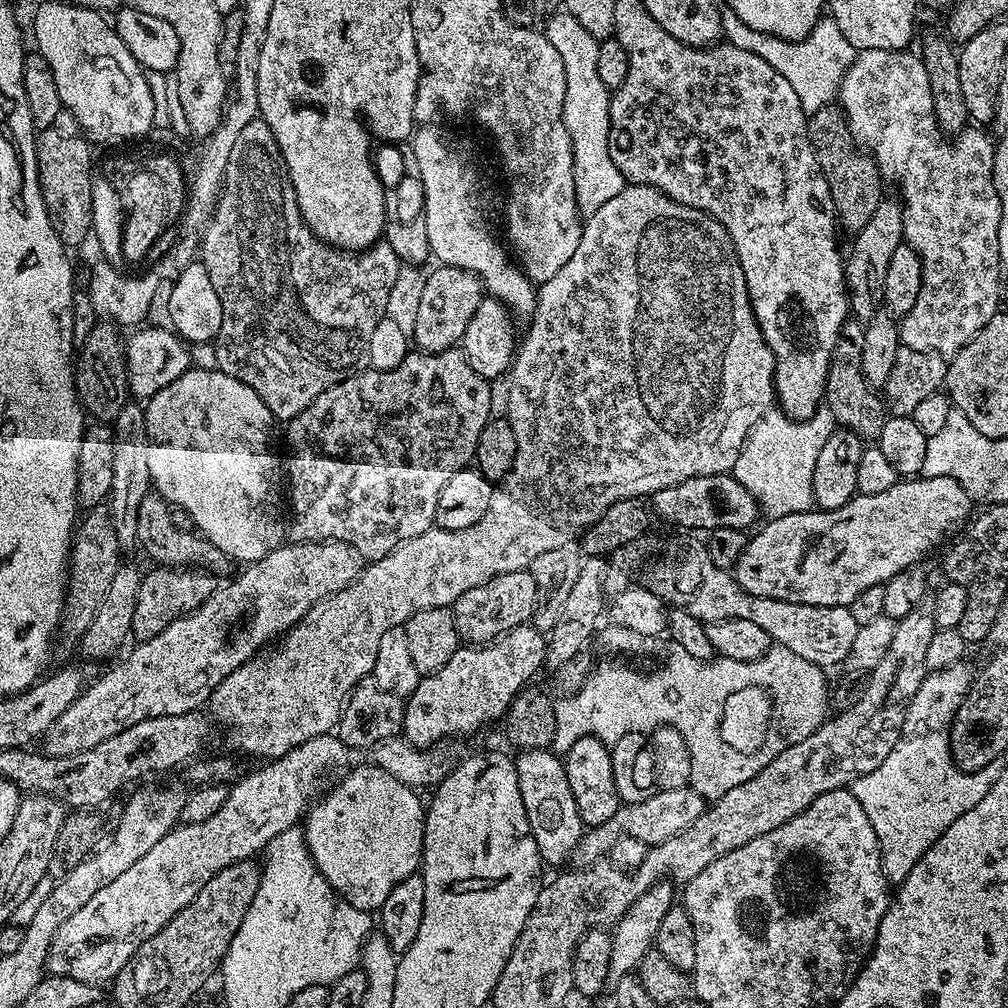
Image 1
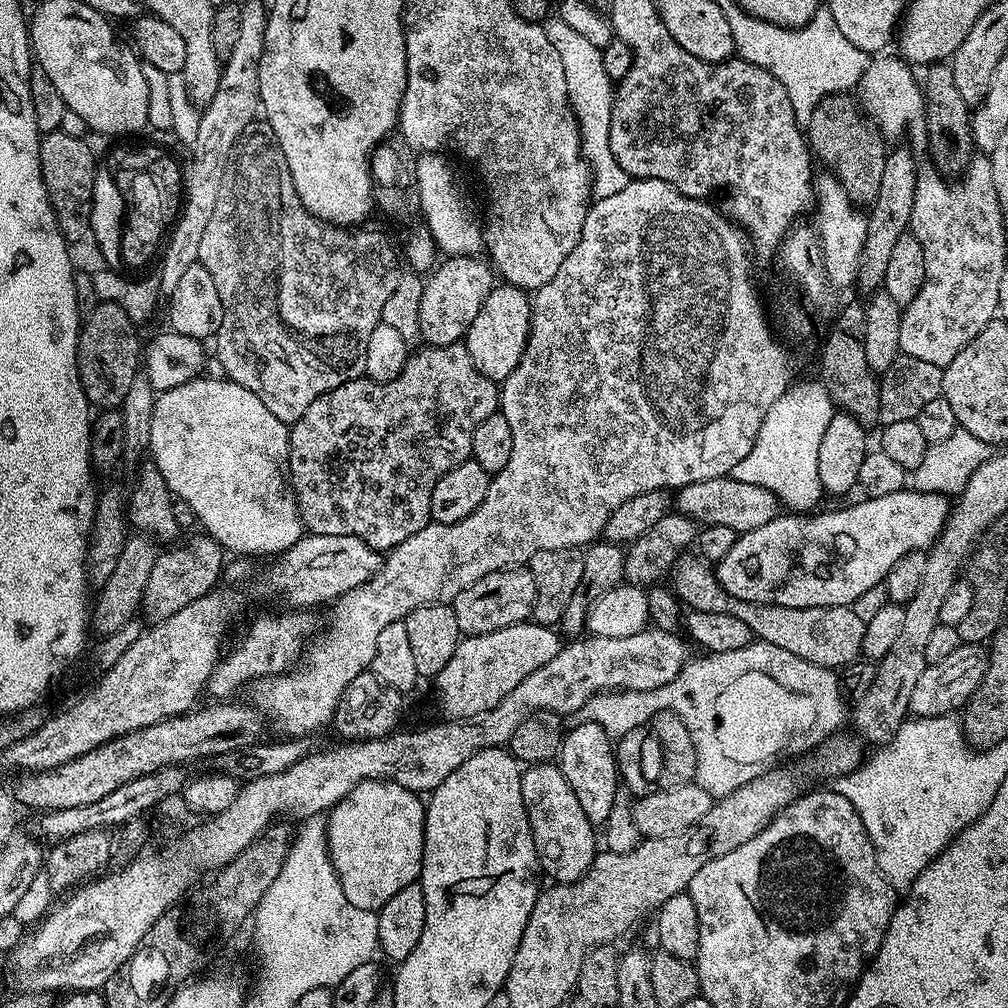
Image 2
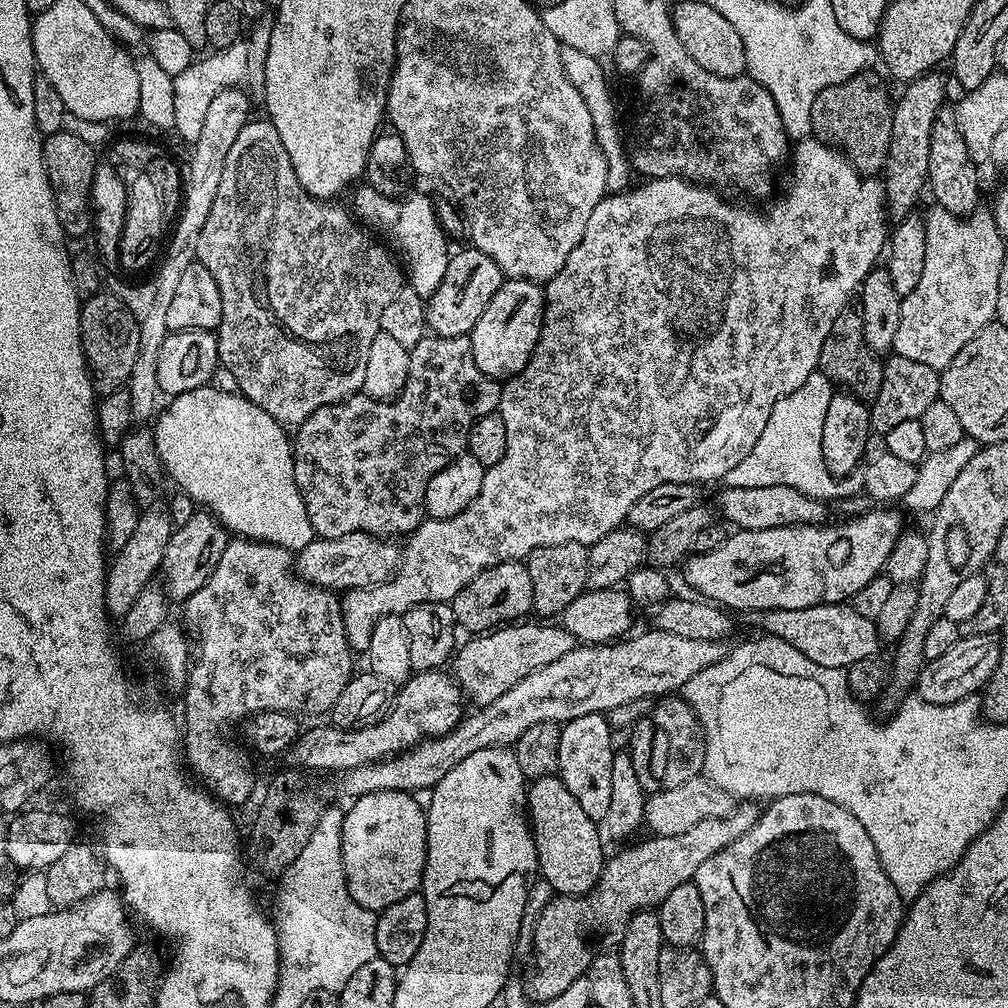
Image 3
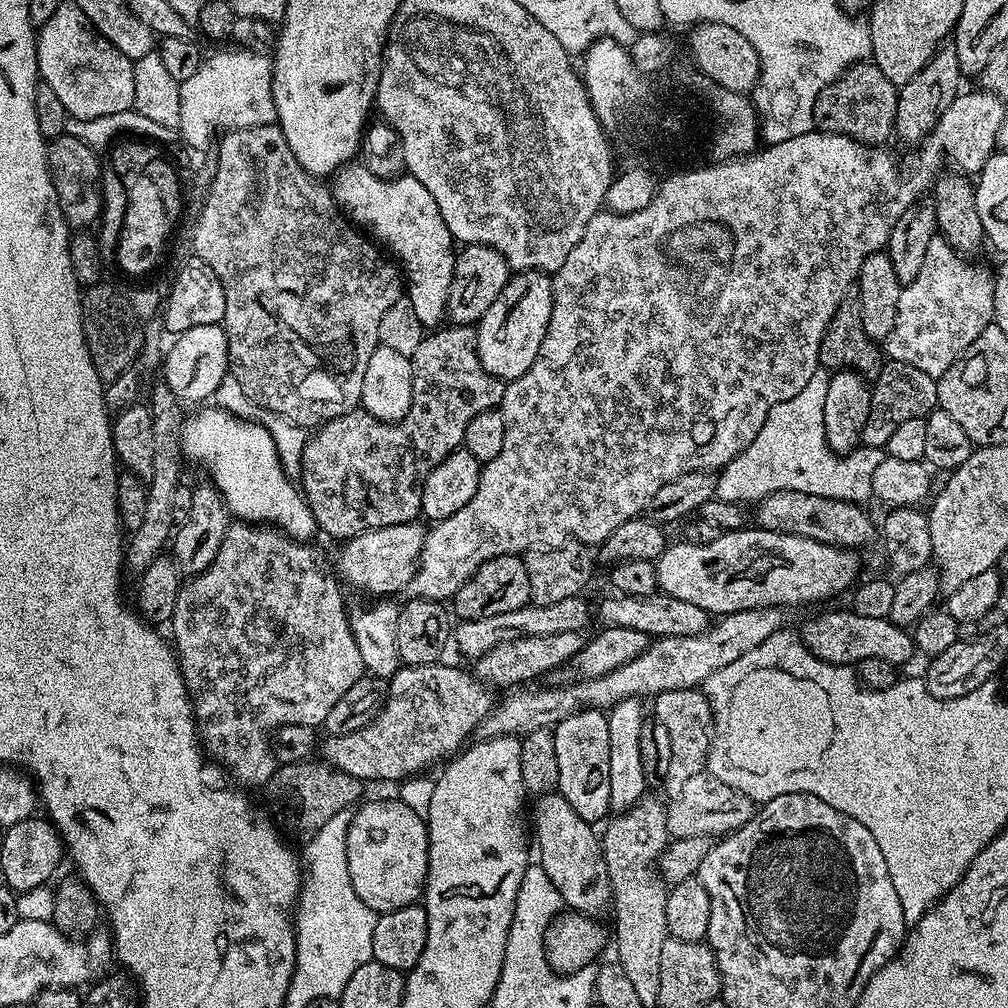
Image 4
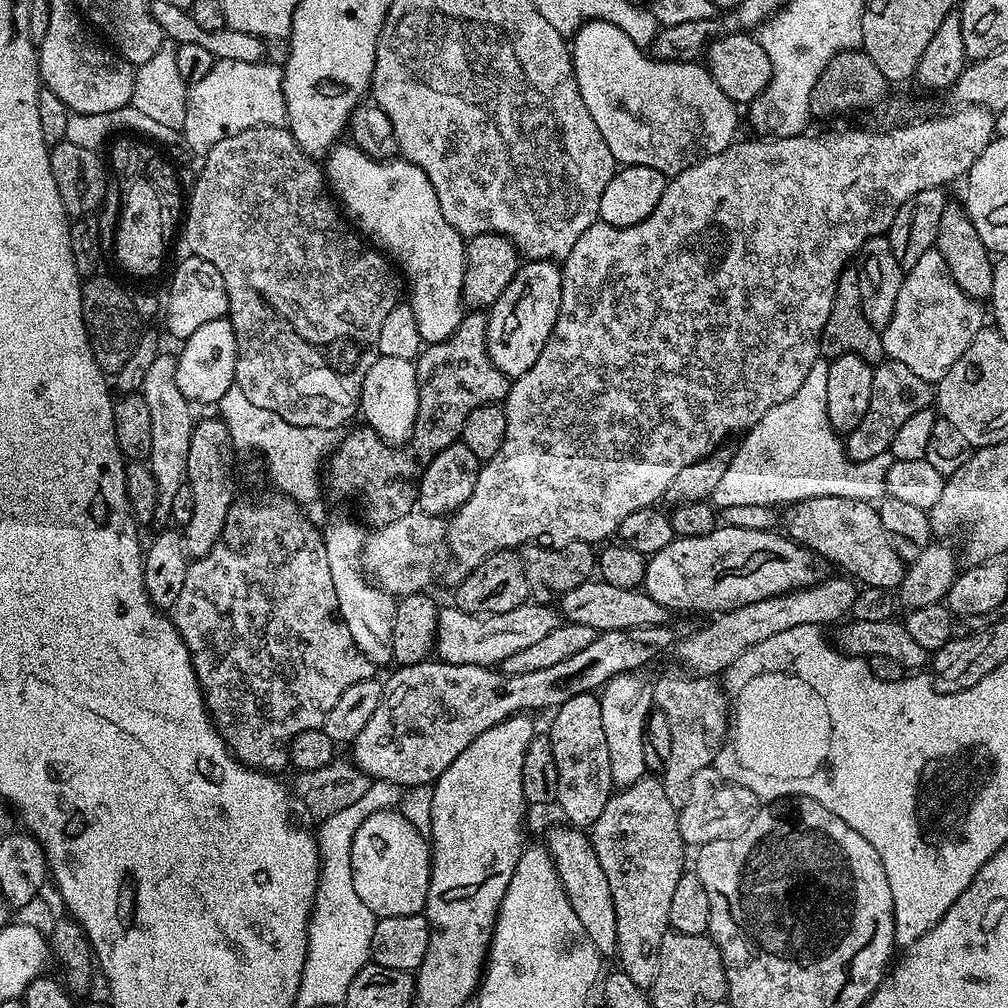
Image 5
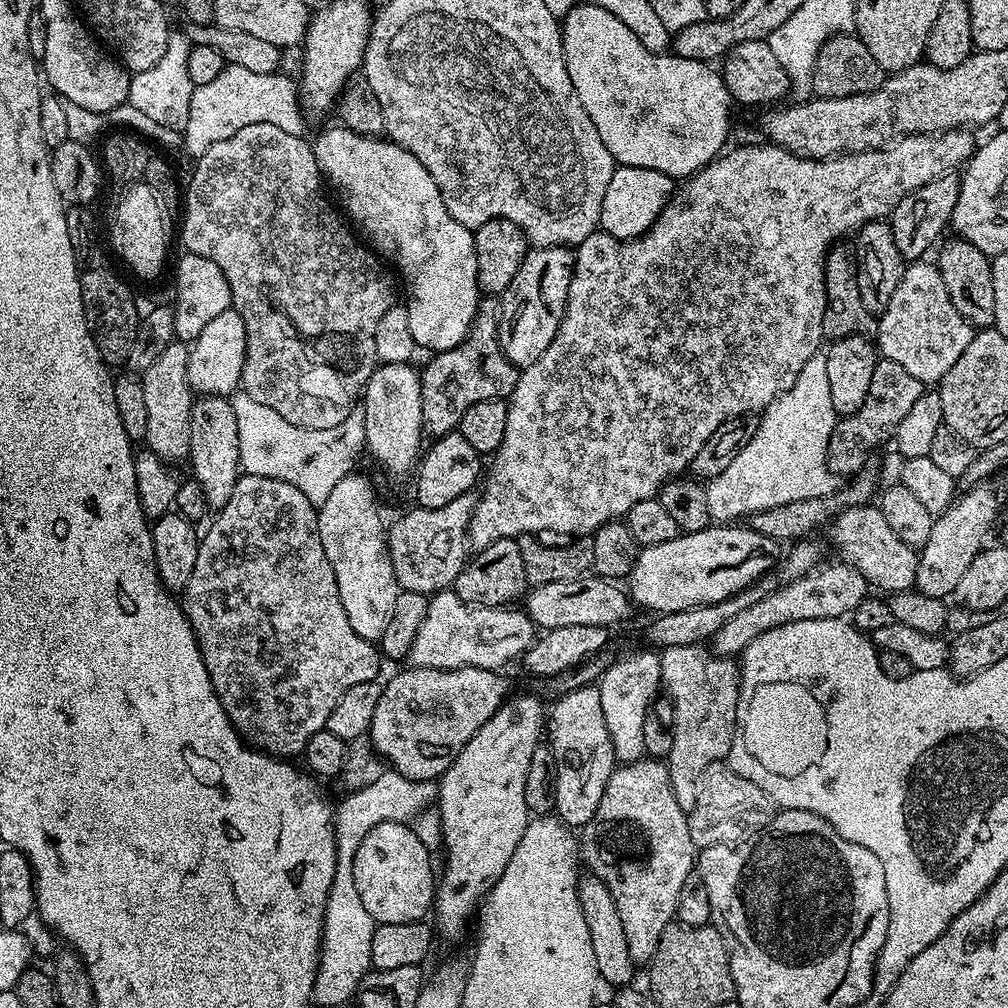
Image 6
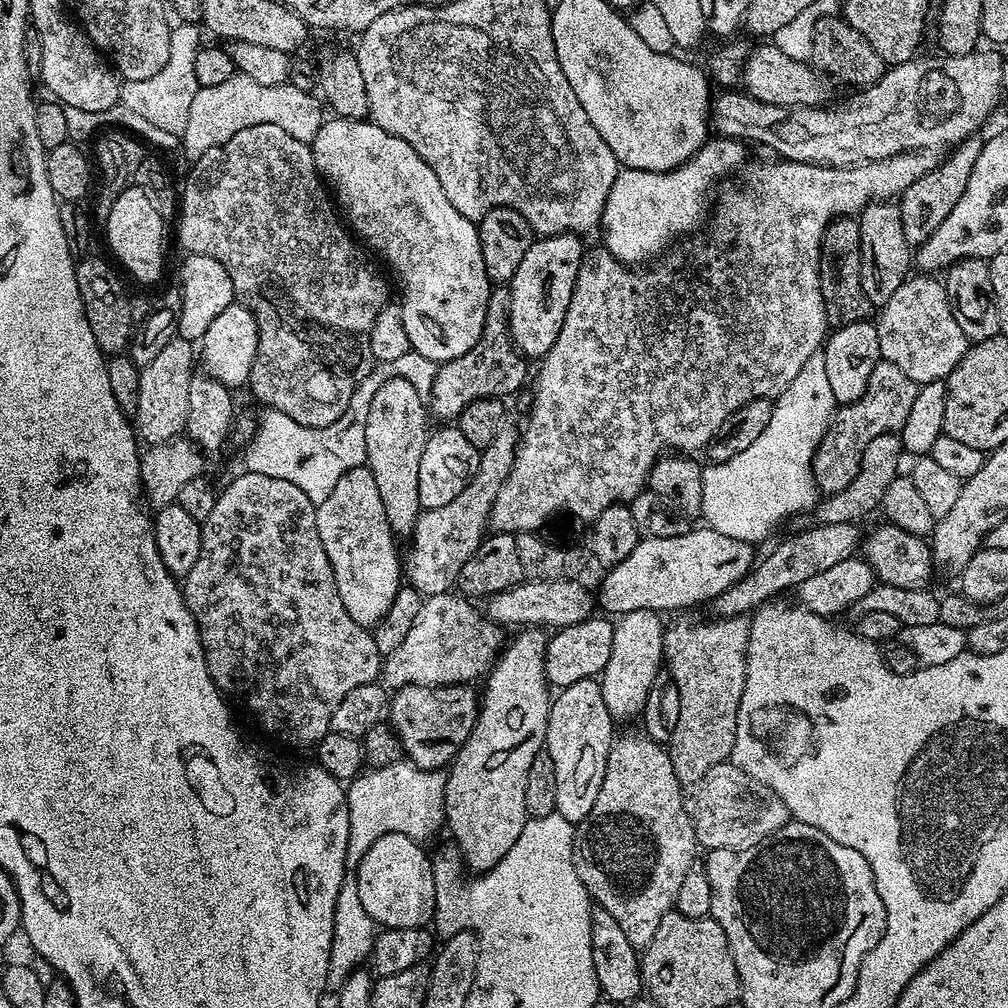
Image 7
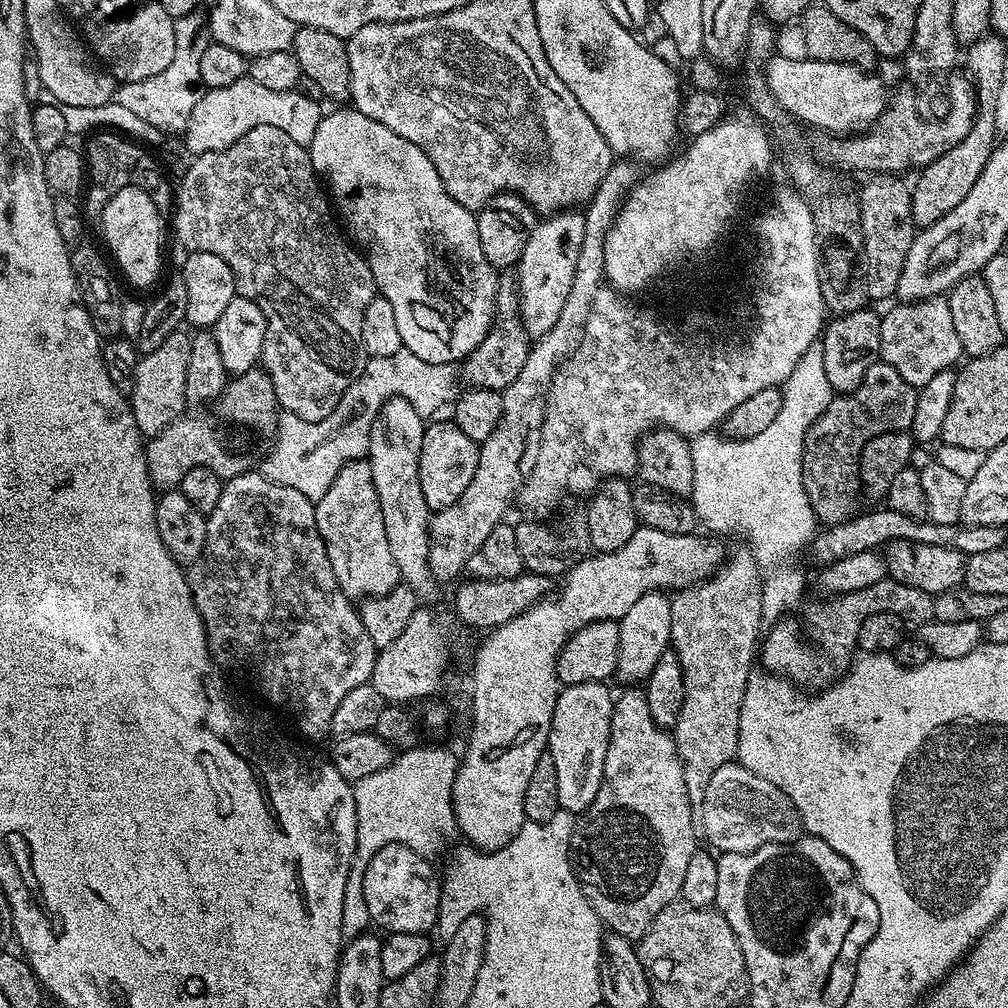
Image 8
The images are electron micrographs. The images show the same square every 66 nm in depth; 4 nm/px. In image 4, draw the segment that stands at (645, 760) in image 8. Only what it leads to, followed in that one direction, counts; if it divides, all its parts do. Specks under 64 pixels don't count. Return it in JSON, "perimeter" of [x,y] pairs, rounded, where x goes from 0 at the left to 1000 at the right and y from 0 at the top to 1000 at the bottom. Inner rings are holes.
{"perimeter":[[[647,788],[640,789],[628,802],[608,809],[602,817],[603,822],[597,825],[597,836],[611,901],[609,940],[611,937],[613,954],[617,962],[621,962],[629,982],[633,982],[633,990],[637,990],[640,998],[647,998],[651,995],[657,962],[657,935],[665,931],[661,919],[664,878],[653,860],[655,848],[665,836],[660,795],[650,794]]]}

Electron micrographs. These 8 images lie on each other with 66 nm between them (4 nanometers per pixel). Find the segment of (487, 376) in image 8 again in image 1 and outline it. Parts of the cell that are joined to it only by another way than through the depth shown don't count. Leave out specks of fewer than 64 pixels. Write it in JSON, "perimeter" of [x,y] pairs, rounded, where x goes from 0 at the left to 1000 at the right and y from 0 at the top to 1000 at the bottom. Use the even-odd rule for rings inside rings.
{"perimeter":[[[455,344],[447,345],[441,349],[406,348],[405,354],[391,367],[375,369],[372,367],[358,367],[351,373],[345,373],[339,379],[319,387],[304,407],[297,409],[290,417],[285,418],[286,446],[288,456],[286,458],[286,472],[284,468],[284,480],[286,490],[290,498],[290,524],[288,520],[288,532],[291,537],[304,536],[334,536],[343,538],[355,546],[355,550],[362,557],[377,556],[383,550],[387,550],[399,538],[407,534],[415,534],[415,530],[424,528],[433,519],[433,507],[435,506],[435,490],[438,490],[438,482],[450,474],[458,465],[465,463],[472,455],[472,443],[474,442],[474,431],[478,431],[480,424],[484,422],[488,409],[488,385],[489,382],[479,377],[471,367],[462,359],[462,351]]]}

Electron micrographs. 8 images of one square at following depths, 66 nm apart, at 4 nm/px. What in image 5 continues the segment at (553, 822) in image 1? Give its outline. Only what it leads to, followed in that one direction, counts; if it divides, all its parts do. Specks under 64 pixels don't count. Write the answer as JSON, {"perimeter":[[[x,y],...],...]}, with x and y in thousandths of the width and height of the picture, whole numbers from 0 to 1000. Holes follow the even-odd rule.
{"perimeter":[[[570,819],[559,820],[546,822],[542,834],[554,871],[562,883],[562,891],[565,891],[565,899],[569,899],[569,907],[573,907],[582,936],[590,938],[596,949],[610,949],[613,911],[609,907],[609,891],[605,891],[605,875],[601,875],[601,866],[593,855],[593,847],[589,847],[584,826]]]}

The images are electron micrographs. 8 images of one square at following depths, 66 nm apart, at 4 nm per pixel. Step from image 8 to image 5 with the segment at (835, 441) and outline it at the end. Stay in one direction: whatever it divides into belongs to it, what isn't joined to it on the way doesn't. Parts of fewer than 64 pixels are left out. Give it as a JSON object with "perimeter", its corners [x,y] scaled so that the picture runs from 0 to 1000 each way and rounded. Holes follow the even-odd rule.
{"perimeter":[[[880,355],[874,357],[865,367],[863,407],[859,407],[855,419],[851,419],[851,423],[847,423],[847,427],[840,430],[840,455],[852,458],[882,447],[891,426],[905,412],[911,411],[911,407],[925,405],[926,401],[927,385],[922,378],[911,375],[911,371],[907,371],[907,367],[902,367],[900,363],[895,363],[895,359]]]}

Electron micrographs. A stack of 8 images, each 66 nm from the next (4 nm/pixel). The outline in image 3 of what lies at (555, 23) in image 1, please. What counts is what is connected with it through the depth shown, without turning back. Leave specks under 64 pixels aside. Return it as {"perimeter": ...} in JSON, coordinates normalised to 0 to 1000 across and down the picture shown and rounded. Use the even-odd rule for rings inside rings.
{"perimeter":[[[560,48],[558,62],[562,69],[562,77],[569,81],[569,89],[577,93],[577,101],[581,101],[581,109],[585,109],[585,121],[589,121],[589,137],[597,149],[597,157],[601,157],[601,185],[603,190],[610,192],[624,186],[623,178],[629,175],[621,143],[615,140],[615,123],[611,120],[611,103],[607,100],[607,91],[603,88],[603,79],[599,76],[599,67],[592,57],[579,54],[577,50]]]}

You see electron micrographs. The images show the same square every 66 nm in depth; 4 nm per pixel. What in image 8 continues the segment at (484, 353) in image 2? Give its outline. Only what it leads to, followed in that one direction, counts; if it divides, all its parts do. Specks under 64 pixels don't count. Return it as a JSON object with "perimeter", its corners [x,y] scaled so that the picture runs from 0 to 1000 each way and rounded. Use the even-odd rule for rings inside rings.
{"perimeter":[[[561,208],[537,217],[528,227],[522,240],[522,248],[511,267],[516,278],[516,311],[525,334],[541,333],[550,323],[550,319],[554,319],[554,312],[558,312],[558,304],[562,304],[562,294],[565,292],[565,282],[569,280],[569,268],[573,268],[573,251],[577,248],[578,235],[579,215],[571,208]]]}

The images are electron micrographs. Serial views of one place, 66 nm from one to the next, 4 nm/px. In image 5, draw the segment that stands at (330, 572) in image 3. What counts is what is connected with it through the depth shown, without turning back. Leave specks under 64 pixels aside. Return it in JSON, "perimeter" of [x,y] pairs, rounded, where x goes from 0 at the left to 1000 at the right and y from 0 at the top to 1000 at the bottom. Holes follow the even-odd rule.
{"perimeter":[[[411,506],[403,510],[403,514],[395,514],[395,518],[387,518],[383,522],[372,525],[362,535],[361,544],[357,547],[357,561],[361,563],[362,572],[394,593],[410,591],[428,584],[429,574],[437,563],[437,555],[444,548],[444,521],[445,517],[439,512],[428,512]]]}

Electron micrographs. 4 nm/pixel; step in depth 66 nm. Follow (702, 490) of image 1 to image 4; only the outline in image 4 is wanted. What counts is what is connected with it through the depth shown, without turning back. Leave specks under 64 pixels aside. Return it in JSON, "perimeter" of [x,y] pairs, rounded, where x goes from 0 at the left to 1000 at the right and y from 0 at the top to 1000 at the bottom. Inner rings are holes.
{"perimeter":[[[772,486],[758,493],[748,504],[749,523],[772,530],[788,530],[796,534],[808,534],[816,540],[829,540],[832,544],[848,545],[865,532],[865,516],[856,508],[852,499],[844,496],[828,496],[822,492],[800,490],[792,486]]]}

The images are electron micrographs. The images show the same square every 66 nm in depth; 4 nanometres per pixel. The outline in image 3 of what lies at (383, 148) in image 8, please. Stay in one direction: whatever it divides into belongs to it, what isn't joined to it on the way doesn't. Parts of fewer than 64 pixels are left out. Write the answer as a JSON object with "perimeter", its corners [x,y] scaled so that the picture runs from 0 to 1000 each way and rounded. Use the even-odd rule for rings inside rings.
{"perimeter":[[[367,185],[360,186],[354,186],[348,191],[348,194],[350,193],[348,205],[351,210],[353,205],[352,213],[356,221],[364,224],[374,235],[380,236],[396,251],[399,255],[400,269],[403,271],[404,285],[415,288],[415,292],[422,296],[429,294],[435,288],[435,280],[438,280],[438,275],[442,272],[446,253],[445,235],[437,222],[434,203],[432,201],[429,203],[429,198],[425,194],[406,192],[390,196]]]}

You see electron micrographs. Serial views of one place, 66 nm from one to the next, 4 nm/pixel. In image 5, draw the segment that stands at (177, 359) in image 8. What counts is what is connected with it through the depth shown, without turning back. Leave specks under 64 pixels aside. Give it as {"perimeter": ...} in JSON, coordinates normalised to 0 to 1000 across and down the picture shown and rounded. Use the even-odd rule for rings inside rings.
{"perimeter":[[[156,351],[149,367],[145,367],[145,379],[141,392],[145,395],[145,403],[149,403],[149,420],[151,421],[151,440],[149,450],[145,454],[147,465],[153,470],[153,478],[157,482],[157,498],[155,499],[154,519],[159,522],[168,519],[171,507],[169,498],[173,498],[173,490],[185,482],[185,454],[188,454],[188,435],[190,434],[191,402],[177,387],[177,363],[175,353]]]}

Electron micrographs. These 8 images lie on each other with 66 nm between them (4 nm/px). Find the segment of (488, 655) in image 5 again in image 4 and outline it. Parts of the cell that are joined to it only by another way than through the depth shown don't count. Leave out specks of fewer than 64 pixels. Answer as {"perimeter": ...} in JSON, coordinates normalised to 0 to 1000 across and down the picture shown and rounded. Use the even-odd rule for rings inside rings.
{"perimeter":[[[570,591],[561,593],[559,597],[550,597],[550,601],[534,601],[525,598],[522,603],[506,605],[506,609],[490,609],[490,613],[474,613],[473,615],[456,615],[450,623],[450,639],[456,642],[456,647],[465,653],[482,649],[490,641],[498,637],[506,637],[519,631],[534,629],[562,629],[563,627],[578,628],[579,622],[587,615],[587,607],[579,593]]]}

